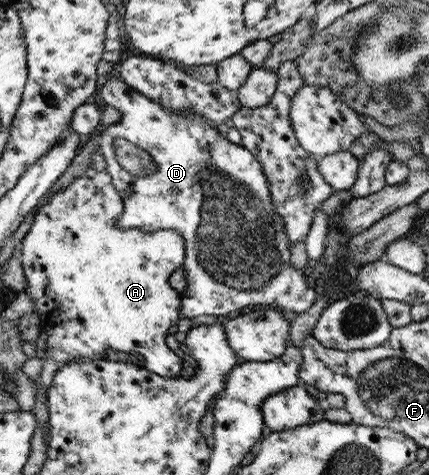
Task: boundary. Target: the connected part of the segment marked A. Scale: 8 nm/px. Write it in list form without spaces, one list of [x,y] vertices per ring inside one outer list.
[[[91,167],[86,168],[70,186],[60,192],[53,193],[47,201],[43,201],[35,213],[32,225],[29,230],[22,236],[20,245],[17,247],[17,256],[21,263],[24,277],[27,283],[24,291],[36,304],[36,313],[39,317],[40,332],[44,331],[47,335],[46,349],[50,352],[54,362],[58,366],[68,362],[75,357],[88,357],[88,360],[105,359],[105,349],[115,349],[122,353],[139,353],[144,359],[143,367],[152,374],[159,375],[163,378],[178,376],[178,371],[182,367],[183,361],[170,350],[164,339],[168,333],[168,327],[176,323],[179,319],[179,309],[181,296],[168,284],[168,276],[181,266],[184,260],[184,239],[181,239],[177,231],[173,229],[157,229],[156,231],[142,231],[137,227],[130,229],[117,228],[115,221],[120,217],[123,210],[121,197],[116,189],[111,185],[111,178],[106,172],[98,173]]]

